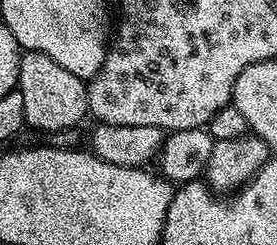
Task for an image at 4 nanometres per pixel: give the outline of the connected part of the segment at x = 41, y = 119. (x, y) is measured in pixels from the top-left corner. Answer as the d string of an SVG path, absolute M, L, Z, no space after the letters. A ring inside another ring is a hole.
M30 50L22 53L21 67L17 77L17 89L23 92L23 116L26 127L46 130L57 134L80 124L89 114L89 92L86 83L79 76L67 72L51 56Z

